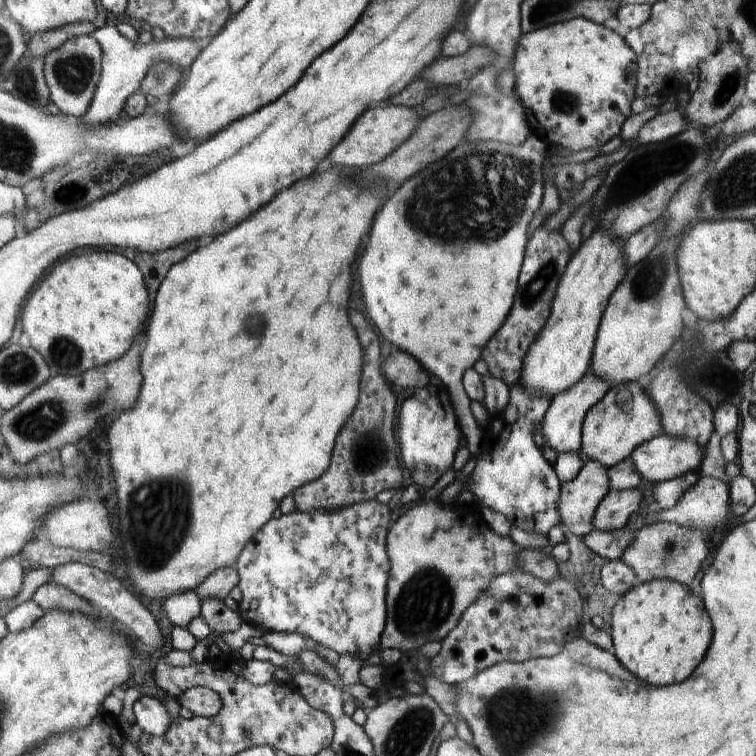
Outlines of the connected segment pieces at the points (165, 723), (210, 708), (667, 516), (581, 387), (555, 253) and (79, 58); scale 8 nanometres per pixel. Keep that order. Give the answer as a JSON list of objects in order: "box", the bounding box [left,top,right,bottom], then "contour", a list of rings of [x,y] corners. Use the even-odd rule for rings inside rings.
[{"box":[132,695,172,736],"contour":[[[142,695],[139,700],[136,700],[132,710],[135,724],[144,733],[151,736],[162,736],[171,728],[172,720],[160,700]]]},{"box":[178,687,222,718],"contour":[[[193,687],[182,692],[178,698],[179,704],[195,715],[195,718],[217,716],[222,709],[221,699],[217,693],[204,687]]]},{"box":[646,476,729,532],"contour":[[[701,476],[696,484],[684,493],[680,501],[668,510],[662,512],[651,512],[646,515],[646,524],[654,523],[656,521],[667,521],[675,523],[684,527],[694,527],[705,531],[706,529],[714,529],[715,532],[720,532],[729,518],[729,488],[724,485],[720,480],[715,480],[711,477]]]},{"box":[540,370,610,453],"contour":[[[591,370],[567,392],[562,392],[551,398],[548,411],[543,423],[540,425],[540,433],[544,437],[544,445],[548,445],[556,453],[577,453],[581,449],[581,431],[586,414],[606,394],[610,384],[596,377]]]},{"box":[481,224,572,388],"contour":[[[559,224],[556,232],[549,232],[539,227],[530,238],[526,246],[512,311],[502,327],[486,344],[481,355],[490,375],[502,380],[510,388],[519,383],[526,352],[537,340],[538,334],[549,318],[559,281],[572,258],[572,249],[561,236],[561,228],[562,224]]]},{"box":[44,35,104,119],"contour":[[[81,35],[64,42],[45,57],[44,76],[50,89],[50,99],[62,113],[76,119],[88,114],[100,83],[103,56],[104,50],[96,38]]]}]

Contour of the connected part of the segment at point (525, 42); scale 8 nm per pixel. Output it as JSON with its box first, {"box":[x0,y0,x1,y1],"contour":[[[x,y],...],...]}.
{"box":[513,17,637,153],"contour":[[[575,17],[561,23],[542,24],[539,30],[524,33],[513,59],[515,92],[526,106],[528,121],[534,116],[536,126],[546,132],[552,146],[562,146],[572,153],[600,148],[621,134],[622,124],[631,116],[637,86],[637,57],[628,44],[610,28]]]}

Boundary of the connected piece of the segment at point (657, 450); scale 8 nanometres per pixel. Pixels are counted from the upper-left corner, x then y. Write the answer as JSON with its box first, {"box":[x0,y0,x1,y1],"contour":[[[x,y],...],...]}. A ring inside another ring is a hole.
{"box":[629,434,705,486],"contour":[[[663,434],[634,448],[629,458],[642,478],[656,486],[695,471],[704,456],[705,446]]]}

